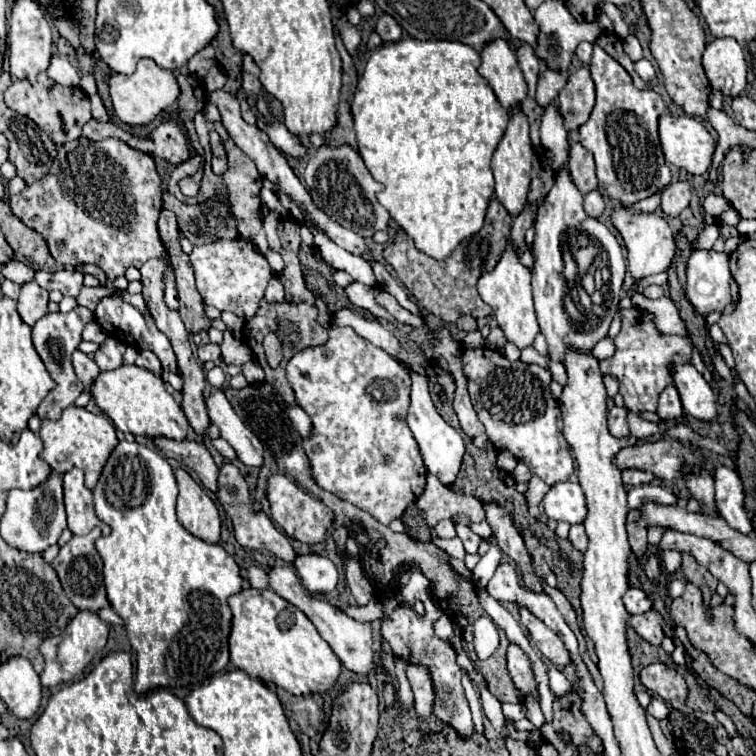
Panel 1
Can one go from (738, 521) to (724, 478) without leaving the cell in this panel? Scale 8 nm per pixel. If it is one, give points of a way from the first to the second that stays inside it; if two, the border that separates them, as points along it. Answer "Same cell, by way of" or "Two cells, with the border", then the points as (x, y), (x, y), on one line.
Same cell, by way of (739, 520)

